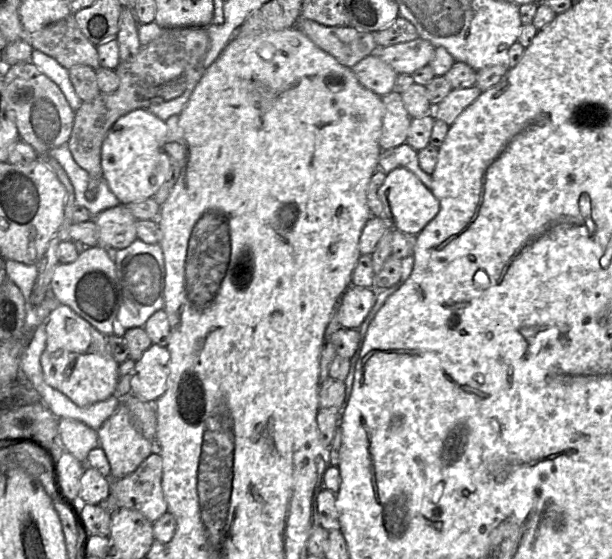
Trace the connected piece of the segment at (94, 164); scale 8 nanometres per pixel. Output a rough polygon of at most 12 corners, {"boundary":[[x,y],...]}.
{"boundary":[[167,28],[82,102],[68,148],[103,178],[102,143],[122,116],[176,99],[202,78],[204,28]]}

